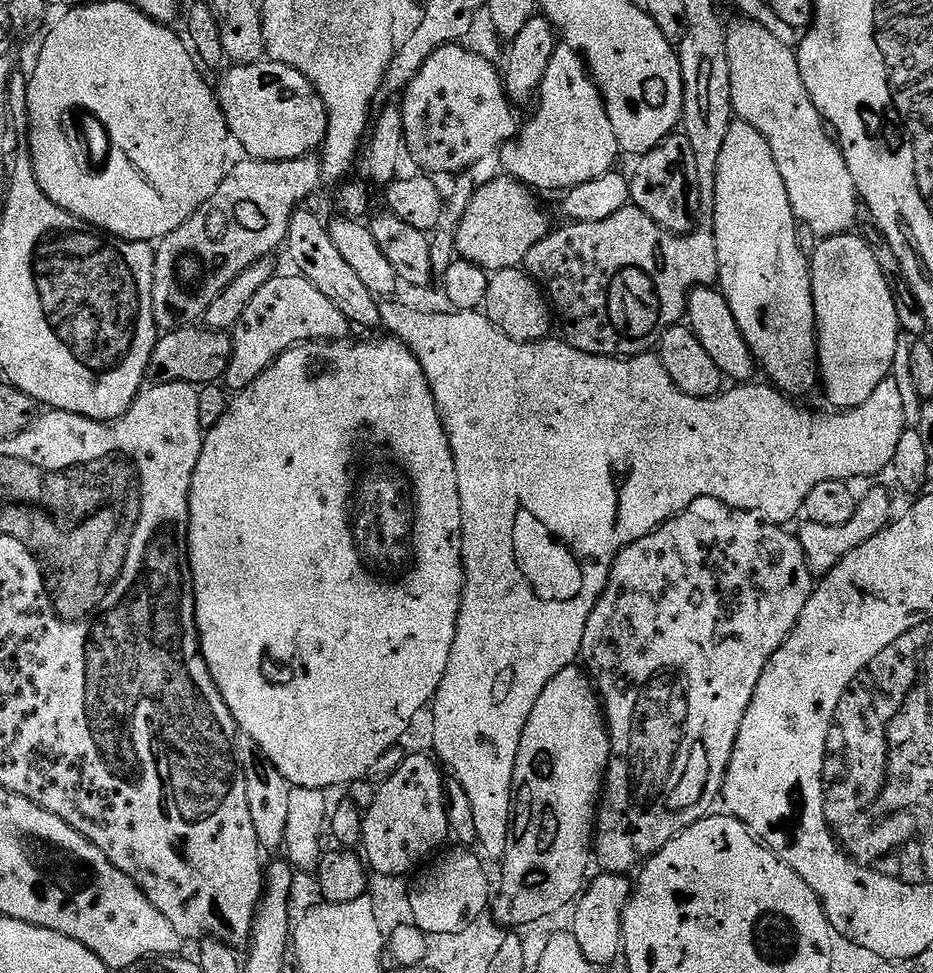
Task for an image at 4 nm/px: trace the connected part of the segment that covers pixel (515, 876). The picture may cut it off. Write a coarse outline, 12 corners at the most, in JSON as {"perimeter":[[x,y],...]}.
{"perimeter":[[580,666],[522,730],[494,916],[512,930],[583,893],[611,756]]}

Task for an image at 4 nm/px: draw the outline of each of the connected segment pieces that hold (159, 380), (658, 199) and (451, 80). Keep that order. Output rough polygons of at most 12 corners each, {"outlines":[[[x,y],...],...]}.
{"outlines":[[[207,326],[164,332],[149,385],[217,383],[232,337]],[[673,134],[639,157],[631,203],[667,232],[700,212],[700,164]],[[442,46],[402,95],[428,174],[464,174],[517,135],[502,72]]]}

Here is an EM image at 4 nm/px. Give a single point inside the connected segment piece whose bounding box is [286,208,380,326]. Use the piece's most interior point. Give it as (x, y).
(311, 247)

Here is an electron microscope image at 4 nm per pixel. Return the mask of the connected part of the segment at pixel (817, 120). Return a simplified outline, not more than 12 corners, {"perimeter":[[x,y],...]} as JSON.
{"perimeter":[[726,28],[733,113],[770,142],[792,213],[818,238],[862,204],[795,51]]}

